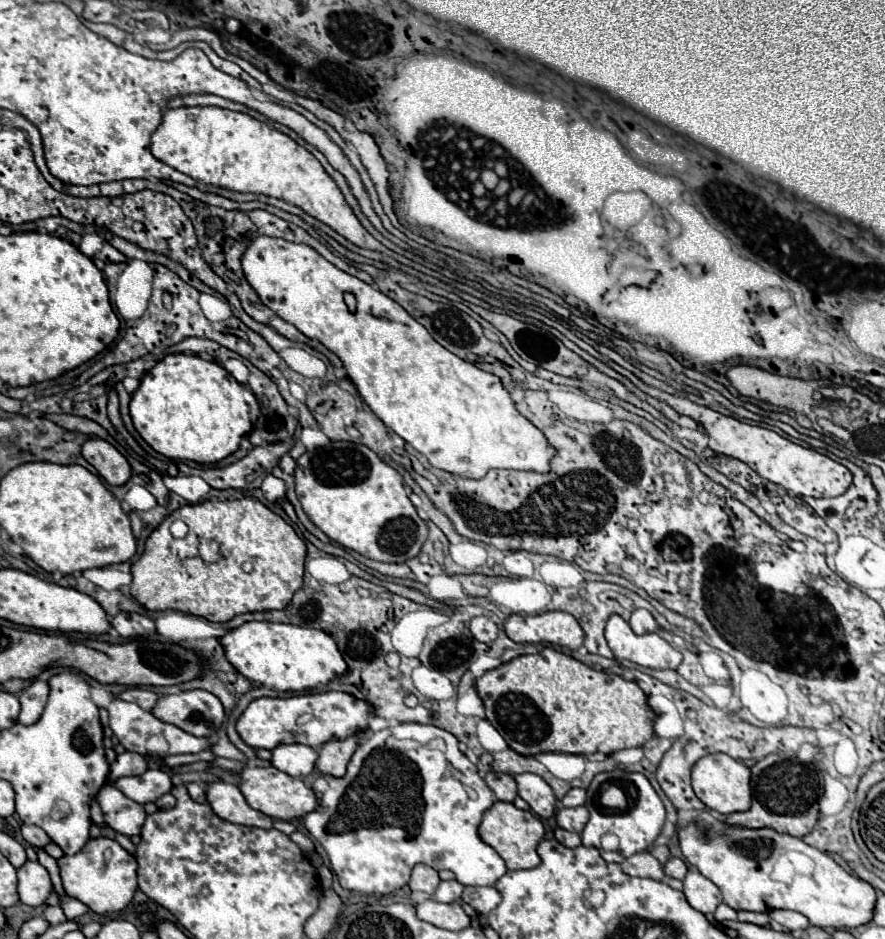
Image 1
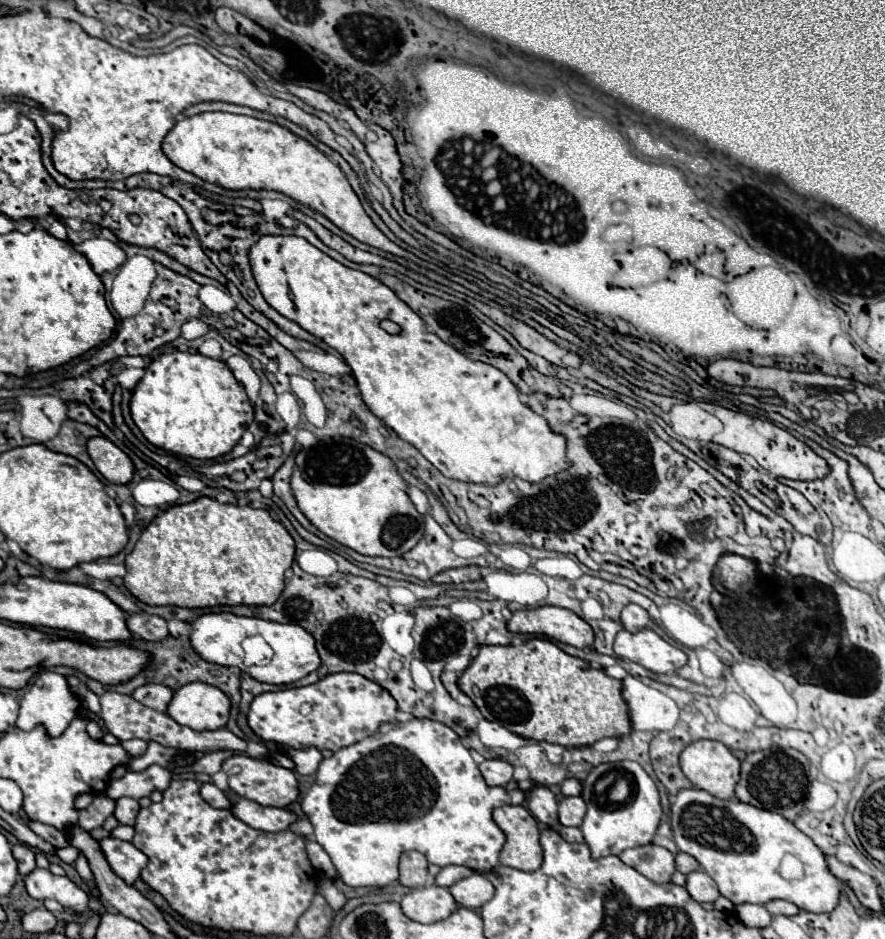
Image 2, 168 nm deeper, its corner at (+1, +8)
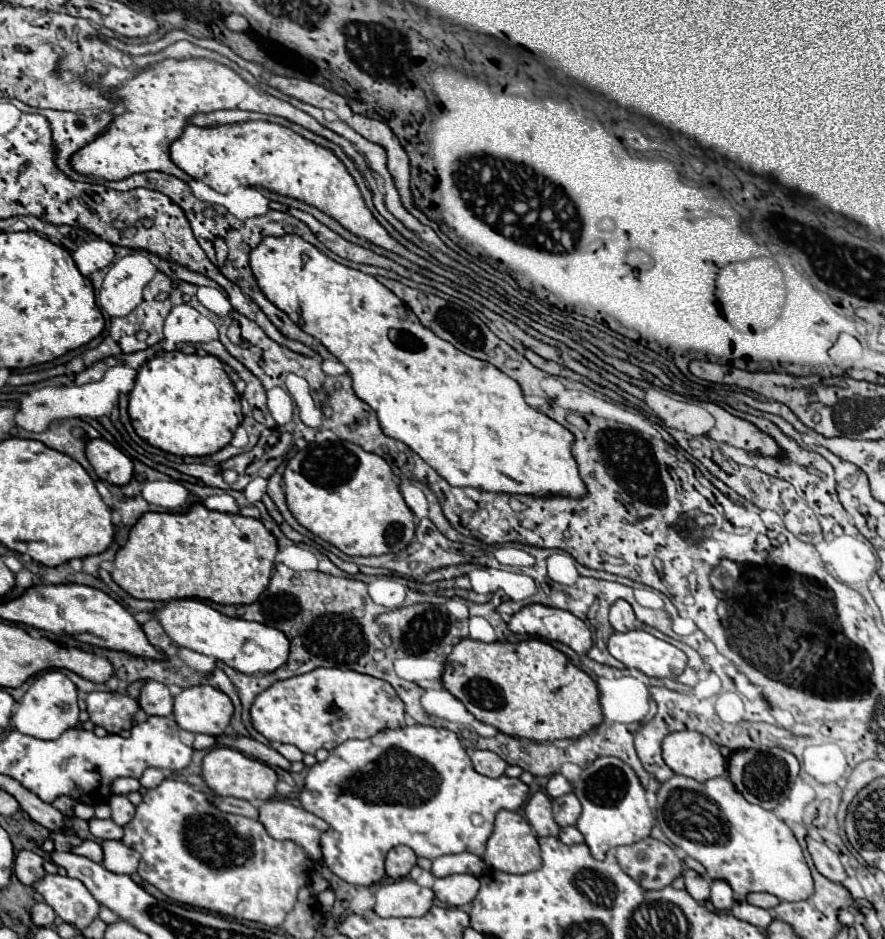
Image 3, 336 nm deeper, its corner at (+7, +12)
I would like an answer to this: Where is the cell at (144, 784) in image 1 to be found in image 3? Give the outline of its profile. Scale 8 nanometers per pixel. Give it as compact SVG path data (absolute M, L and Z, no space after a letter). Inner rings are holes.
M156 767L146 769L144 775L140 777L140 785L146 787L146 789L154 789L154 787L158 787L162 781L164 781L164 771L162 771L162 769L156 769Z

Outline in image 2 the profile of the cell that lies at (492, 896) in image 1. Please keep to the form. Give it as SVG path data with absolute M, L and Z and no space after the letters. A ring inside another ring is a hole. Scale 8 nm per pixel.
M476 873L476 875L468 877L468 879L462 879L462 881L454 883L448 891L452 893L452 897L454 897L454 901L458 905L468 907L468 909L482 907L494 895L492 883L482 873Z

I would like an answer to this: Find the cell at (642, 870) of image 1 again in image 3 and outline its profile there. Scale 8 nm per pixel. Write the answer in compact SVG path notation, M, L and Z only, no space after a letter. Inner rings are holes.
M646 837L638 843L614 849L618 865L644 889L662 889L682 873L682 861L662 841Z

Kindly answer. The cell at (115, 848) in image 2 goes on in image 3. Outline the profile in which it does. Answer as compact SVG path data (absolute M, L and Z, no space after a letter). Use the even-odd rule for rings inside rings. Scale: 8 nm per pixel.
M102 841L102 851L104 851L102 865L108 871L122 873L122 875L136 873L138 863L140 863L138 851L126 847L122 841Z

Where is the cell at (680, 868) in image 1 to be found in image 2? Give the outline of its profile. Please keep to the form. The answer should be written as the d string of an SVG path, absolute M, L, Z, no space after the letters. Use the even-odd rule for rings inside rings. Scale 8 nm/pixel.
M678 853L678 855L676 855L676 869L678 869L680 873L688 875L688 873L692 873L692 871L698 871L698 869L700 869L700 863L698 863L694 857L686 855L686 853Z

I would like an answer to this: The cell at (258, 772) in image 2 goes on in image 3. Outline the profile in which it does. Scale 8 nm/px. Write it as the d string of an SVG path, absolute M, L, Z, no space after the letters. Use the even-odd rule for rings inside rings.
M214 747L208 751L202 763L202 777L208 783L208 787L220 795L220 797L238 797L246 801L268 801L276 795L276 785L278 785L278 775L276 771L252 757L246 757L244 753L230 749L230 747Z

